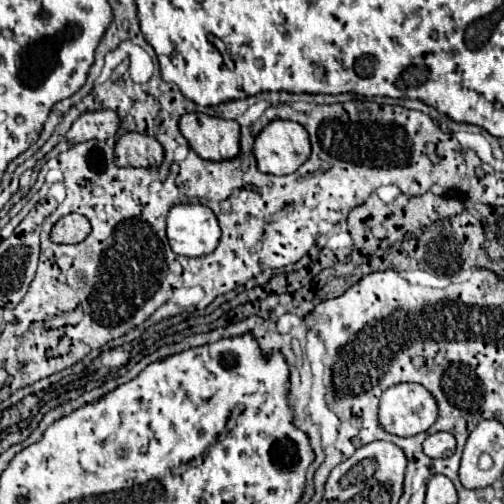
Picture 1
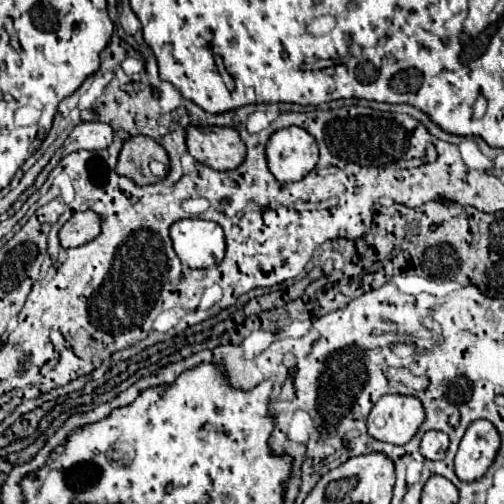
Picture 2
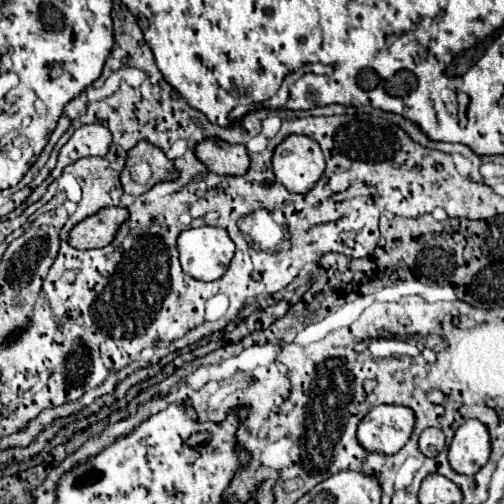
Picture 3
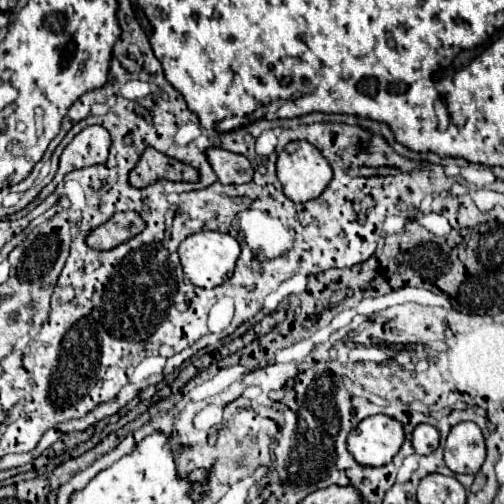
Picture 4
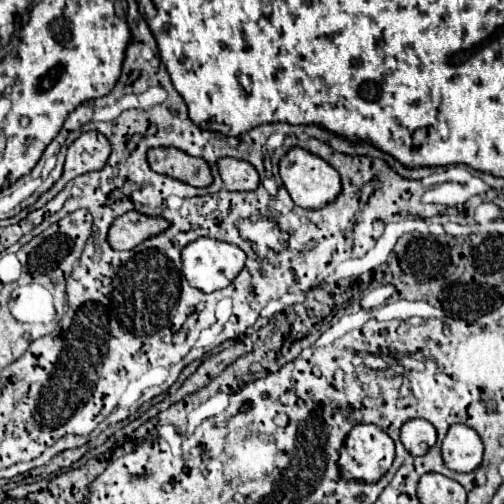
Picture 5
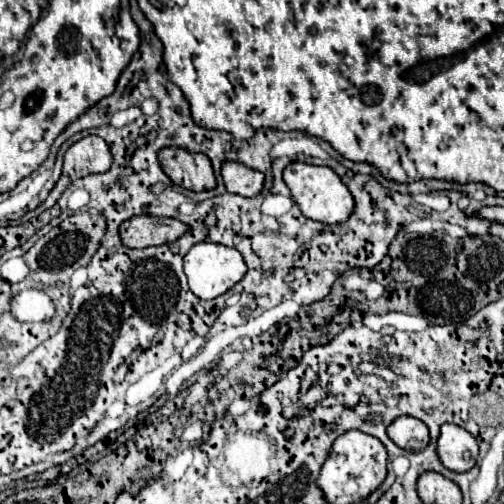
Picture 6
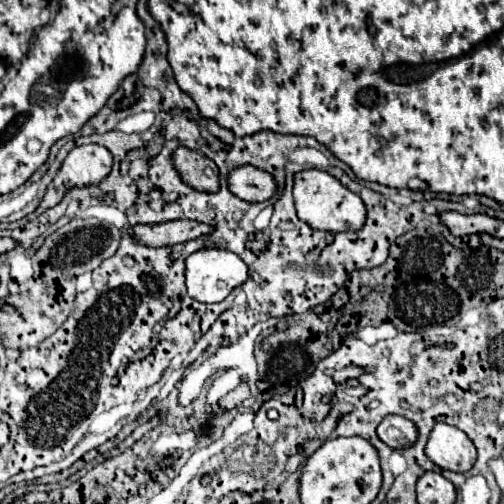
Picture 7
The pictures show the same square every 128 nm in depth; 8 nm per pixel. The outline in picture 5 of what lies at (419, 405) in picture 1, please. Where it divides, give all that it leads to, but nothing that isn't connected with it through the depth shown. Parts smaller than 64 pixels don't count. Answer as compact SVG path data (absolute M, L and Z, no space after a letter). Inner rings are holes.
M358 424L348 432L338 456L336 464L342 480L372 484L390 470L394 442L374 424Z

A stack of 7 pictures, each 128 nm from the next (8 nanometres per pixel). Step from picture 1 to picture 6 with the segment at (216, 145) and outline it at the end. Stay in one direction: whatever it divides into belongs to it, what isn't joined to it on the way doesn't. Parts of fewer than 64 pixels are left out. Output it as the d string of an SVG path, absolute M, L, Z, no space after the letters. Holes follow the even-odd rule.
M240 162L222 164L222 178L224 178L224 186L228 192L234 192L246 198L258 196L264 186L264 174Z

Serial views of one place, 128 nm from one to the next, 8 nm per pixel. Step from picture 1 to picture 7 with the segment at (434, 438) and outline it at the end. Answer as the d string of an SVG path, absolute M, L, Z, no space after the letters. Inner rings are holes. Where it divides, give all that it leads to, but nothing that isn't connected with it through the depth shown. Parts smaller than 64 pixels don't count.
M384 416L384 420L376 428L378 438L394 450L406 448L416 442L416 426L402 416Z

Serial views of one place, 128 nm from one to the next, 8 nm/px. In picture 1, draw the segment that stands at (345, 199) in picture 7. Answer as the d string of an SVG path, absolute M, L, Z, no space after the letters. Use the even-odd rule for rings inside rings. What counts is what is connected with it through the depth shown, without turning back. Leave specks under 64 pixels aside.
M274 120L254 142L258 170L284 176L296 172L310 158L308 132L290 120Z

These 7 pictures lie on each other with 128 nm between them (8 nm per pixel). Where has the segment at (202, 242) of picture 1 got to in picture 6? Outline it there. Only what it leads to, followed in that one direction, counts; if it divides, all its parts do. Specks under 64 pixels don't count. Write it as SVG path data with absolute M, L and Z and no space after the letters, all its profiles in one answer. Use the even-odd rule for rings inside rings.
M194 244L184 256L184 274L188 276L190 290L200 300L214 300L226 294L234 284L238 284L244 278L246 264L236 248L228 248L222 244Z

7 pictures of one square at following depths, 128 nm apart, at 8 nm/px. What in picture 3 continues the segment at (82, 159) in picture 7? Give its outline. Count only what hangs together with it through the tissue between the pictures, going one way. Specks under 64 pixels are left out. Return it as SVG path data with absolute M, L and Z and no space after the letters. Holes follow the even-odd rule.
M100 124L80 126L80 128L72 134L72 138L62 146L62 150L60 150L60 154L58 154L58 164L56 164L54 172L50 174L50 178L48 178L42 186L38 186L38 188L32 192L32 196L28 198L26 204L32 204L32 202L40 200L40 198L44 196L46 188L50 186L50 182L52 182L54 178L58 178L60 172L62 172L68 164L76 162L78 158L86 158L86 156L106 156L110 144L112 144L112 134L108 132L106 126L100 126Z

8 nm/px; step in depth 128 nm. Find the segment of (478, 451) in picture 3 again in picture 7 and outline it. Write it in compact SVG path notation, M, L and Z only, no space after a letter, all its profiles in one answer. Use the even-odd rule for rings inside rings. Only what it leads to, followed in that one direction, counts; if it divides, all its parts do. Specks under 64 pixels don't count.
M436 424L424 448L426 456L442 470L468 472L476 462L476 448L472 440L450 424Z

